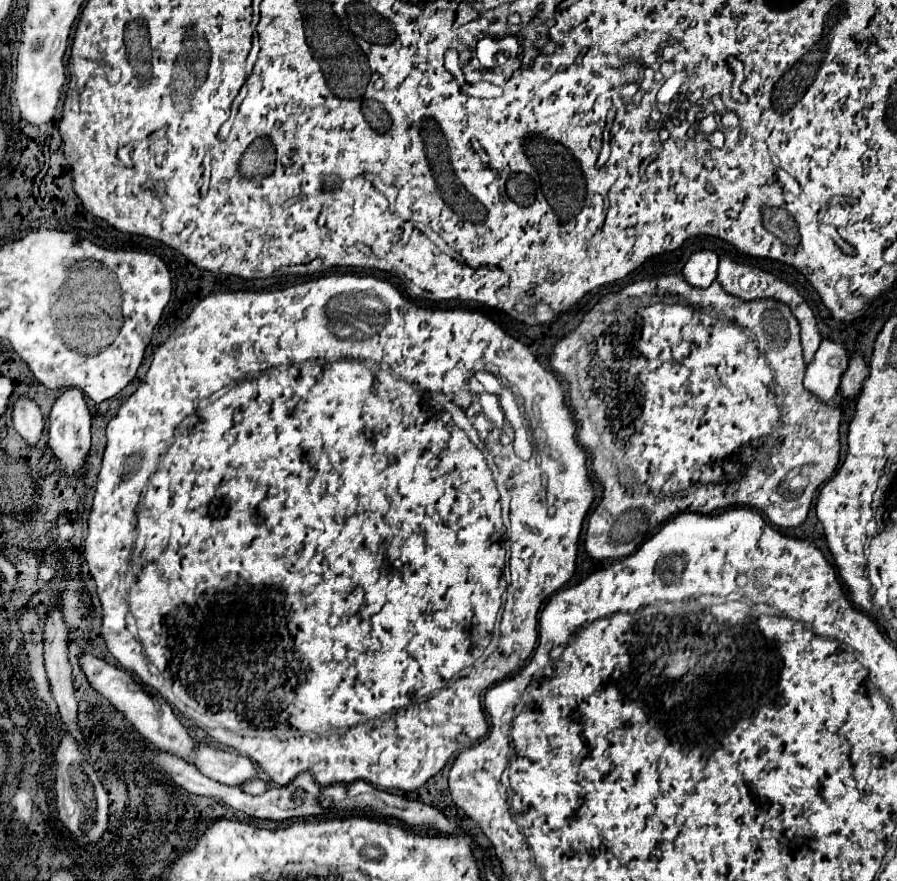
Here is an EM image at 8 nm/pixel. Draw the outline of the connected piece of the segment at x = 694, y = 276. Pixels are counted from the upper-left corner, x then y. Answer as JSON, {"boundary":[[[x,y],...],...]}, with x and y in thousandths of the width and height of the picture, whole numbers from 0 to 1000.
{"boundary":[[[793,284],[775,286],[761,304],[761,316],[773,327],[790,327],[799,316],[799,300],[802,293],[797,286]]]}

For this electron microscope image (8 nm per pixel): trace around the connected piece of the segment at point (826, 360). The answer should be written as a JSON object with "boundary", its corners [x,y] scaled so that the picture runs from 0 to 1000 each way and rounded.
{"boundary":[[[918,386],[913,400],[909,402],[909,409],[900,415],[895,438],[913,456],[922,459],[933,447],[942,418],[944,418],[942,395],[926,386]]]}

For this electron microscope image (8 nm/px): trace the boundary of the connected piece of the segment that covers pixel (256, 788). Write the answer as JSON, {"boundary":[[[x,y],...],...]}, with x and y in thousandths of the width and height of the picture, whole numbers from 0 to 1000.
{"boundary":[[[282,883],[282,885],[273,888],[273,890],[269,890],[266,894],[273,897],[275,901],[293,901],[298,897],[298,890],[291,883]]]}

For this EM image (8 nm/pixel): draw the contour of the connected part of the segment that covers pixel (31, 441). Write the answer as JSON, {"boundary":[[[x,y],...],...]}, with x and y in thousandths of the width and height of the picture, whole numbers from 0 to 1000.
{"boundary":[[[21,452],[14,461],[14,484],[19,493],[37,509],[48,493],[48,470],[35,452]]]}

